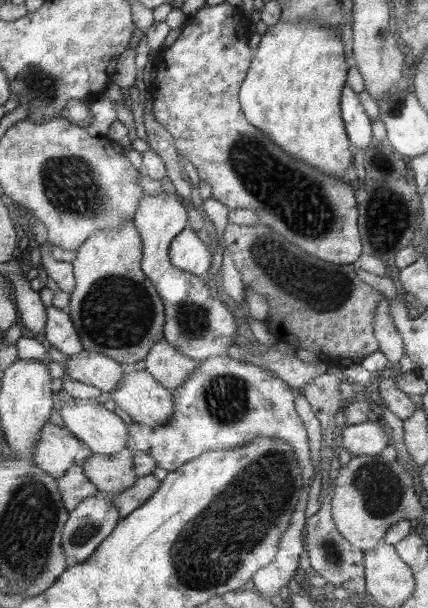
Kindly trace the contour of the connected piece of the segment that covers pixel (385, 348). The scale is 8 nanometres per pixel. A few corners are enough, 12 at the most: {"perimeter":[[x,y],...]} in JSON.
{"perimeter":[[376,303],[373,336],[391,367],[404,355],[389,304]]}

